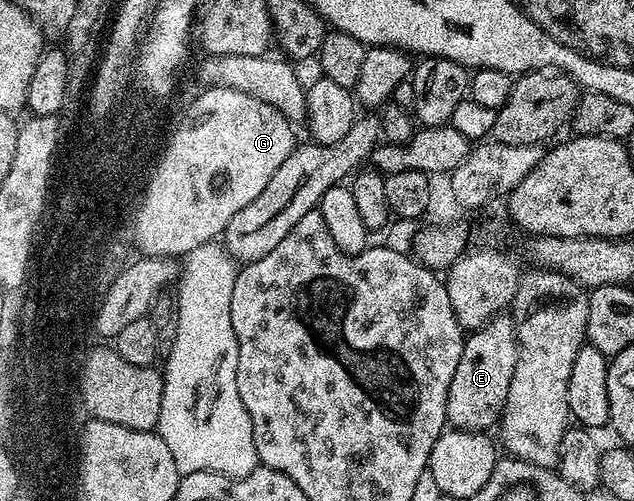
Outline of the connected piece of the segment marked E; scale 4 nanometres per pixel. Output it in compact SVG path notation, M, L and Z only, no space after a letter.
M504 312L490 318L479 330L472 330L463 339L461 360L453 372L447 397L447 426L456 430L487 432L503 417L503 405L509 396L509 380L517 362L519 345L515 339L515 321Z

